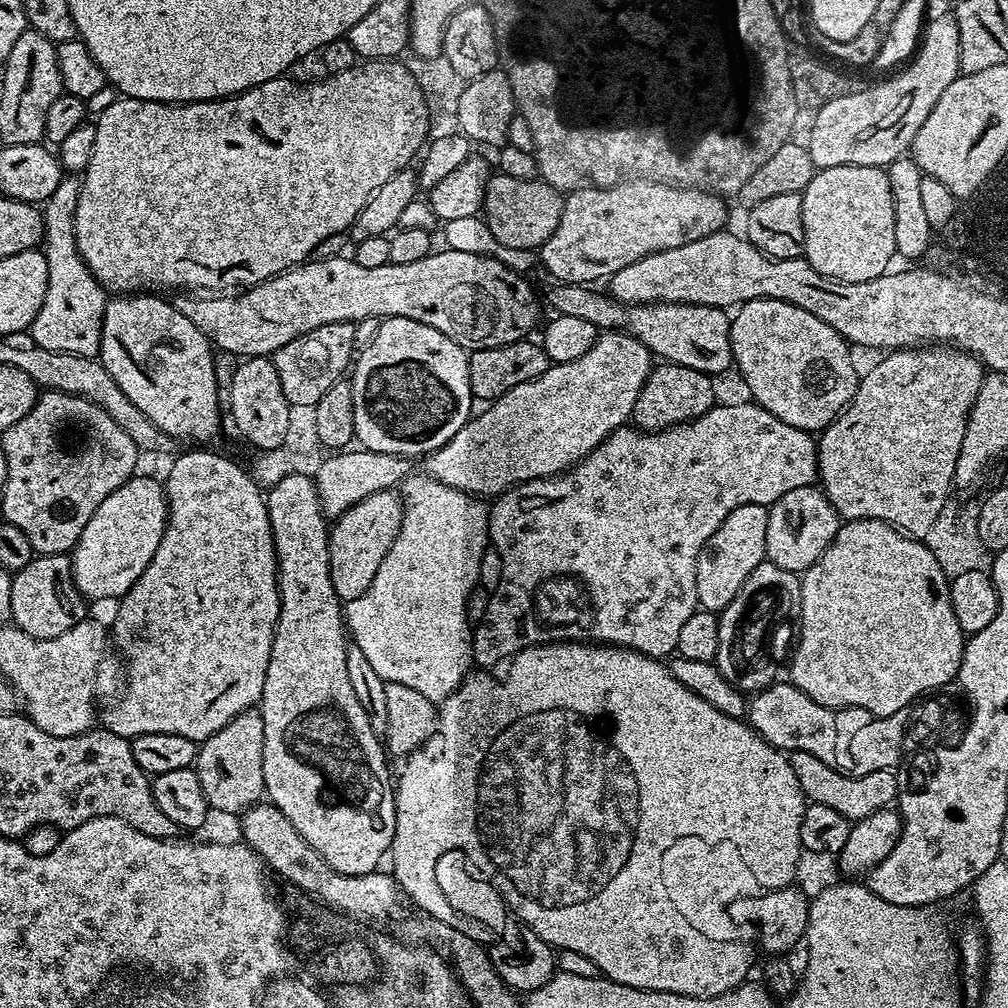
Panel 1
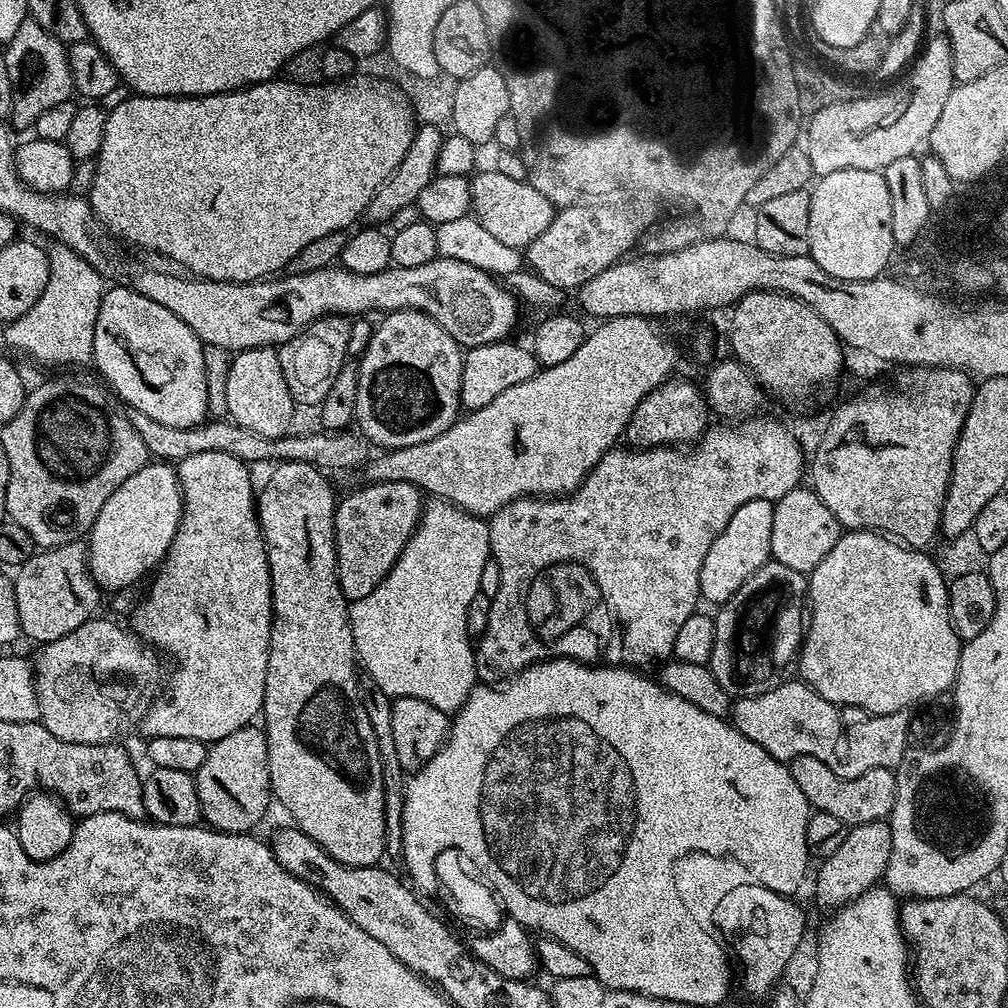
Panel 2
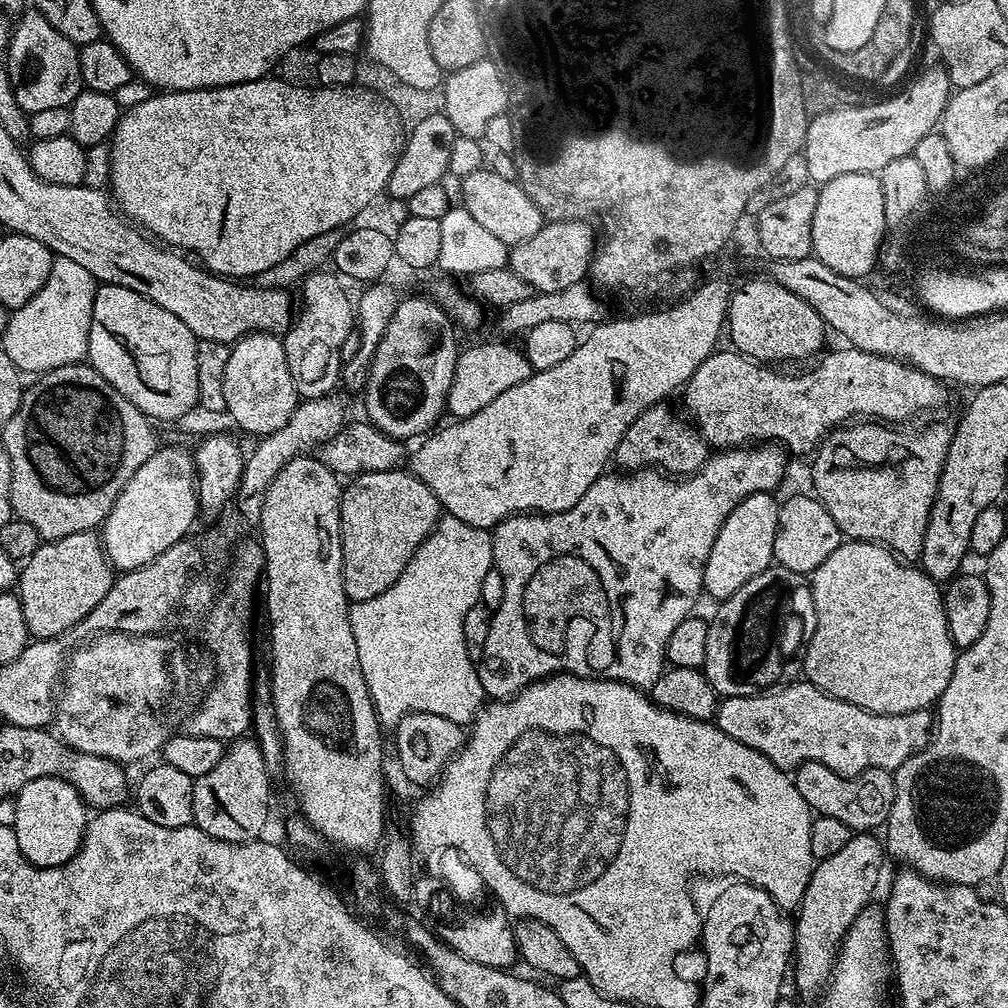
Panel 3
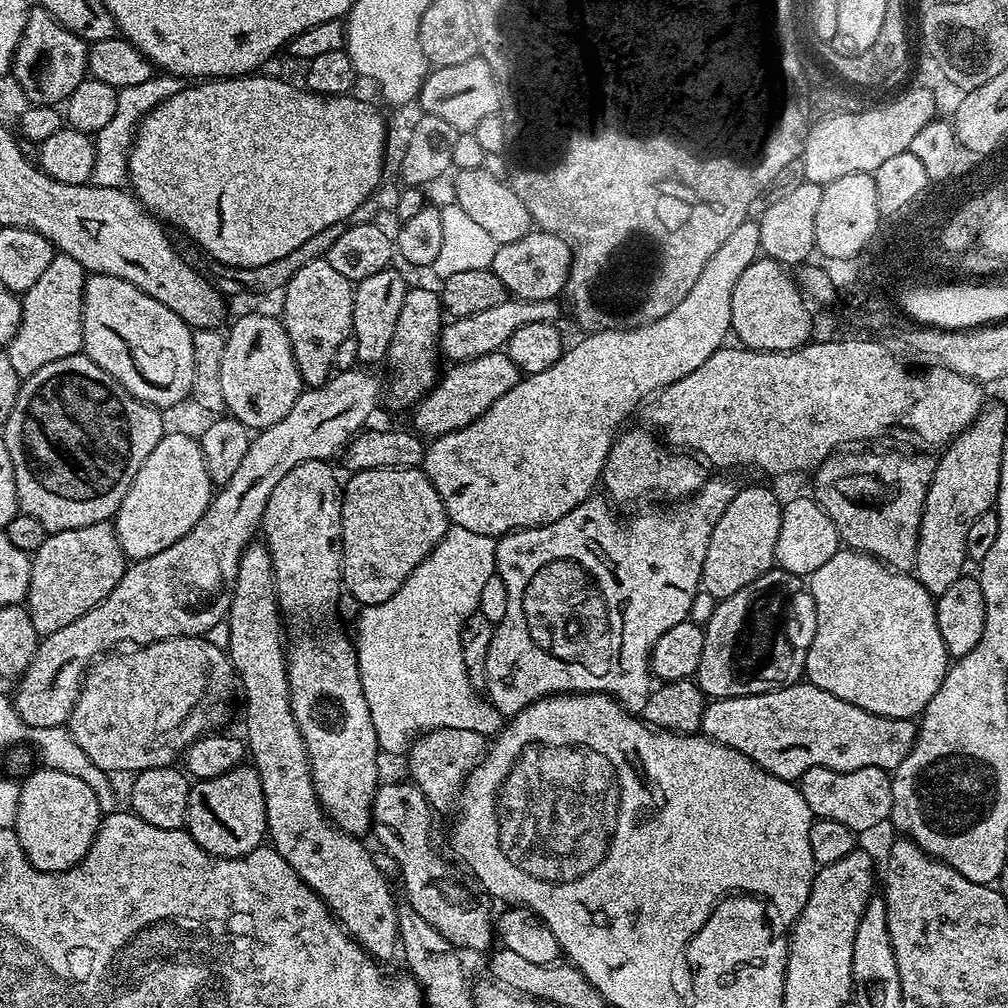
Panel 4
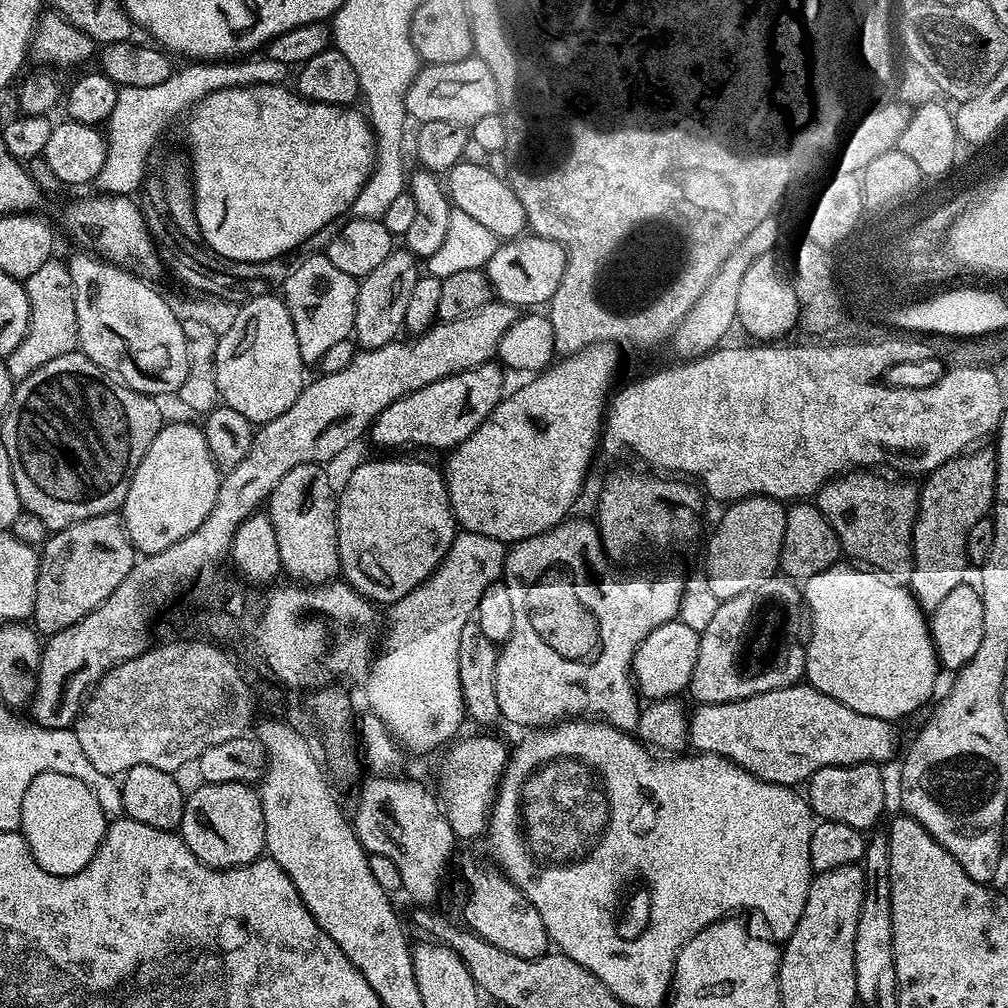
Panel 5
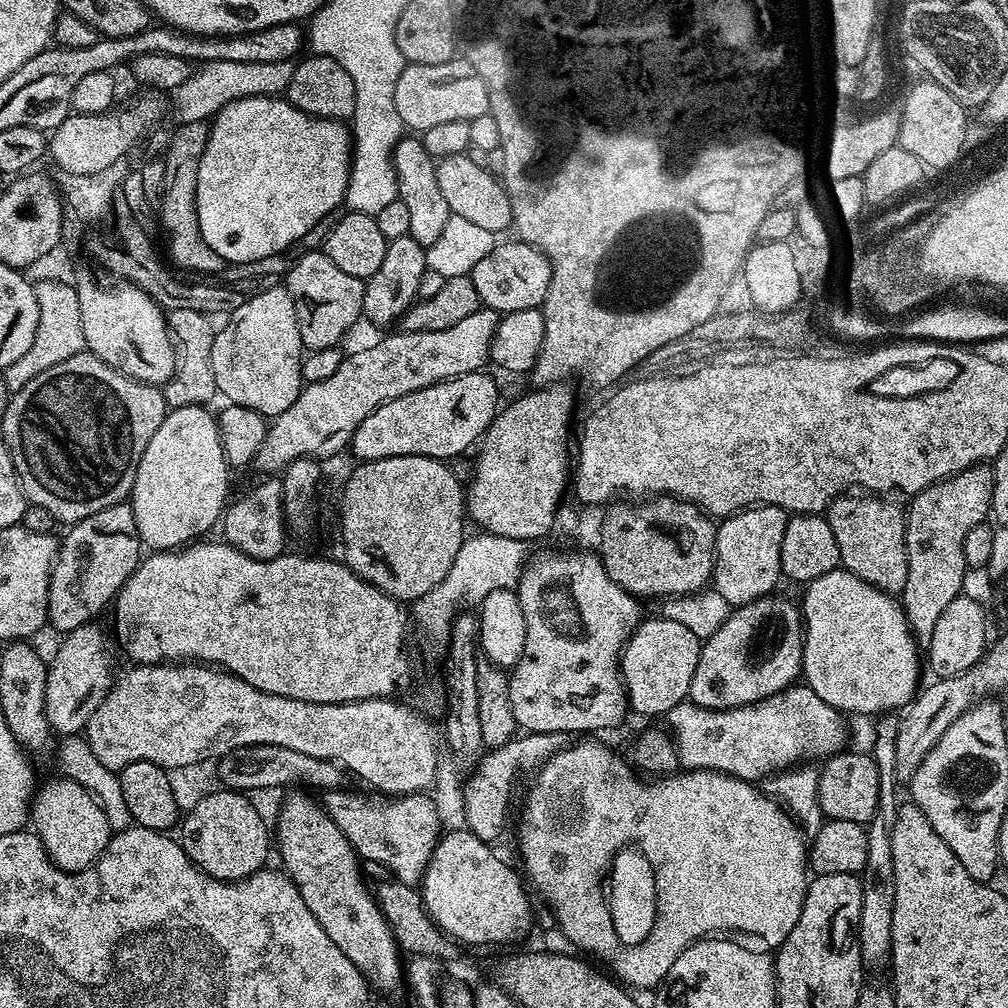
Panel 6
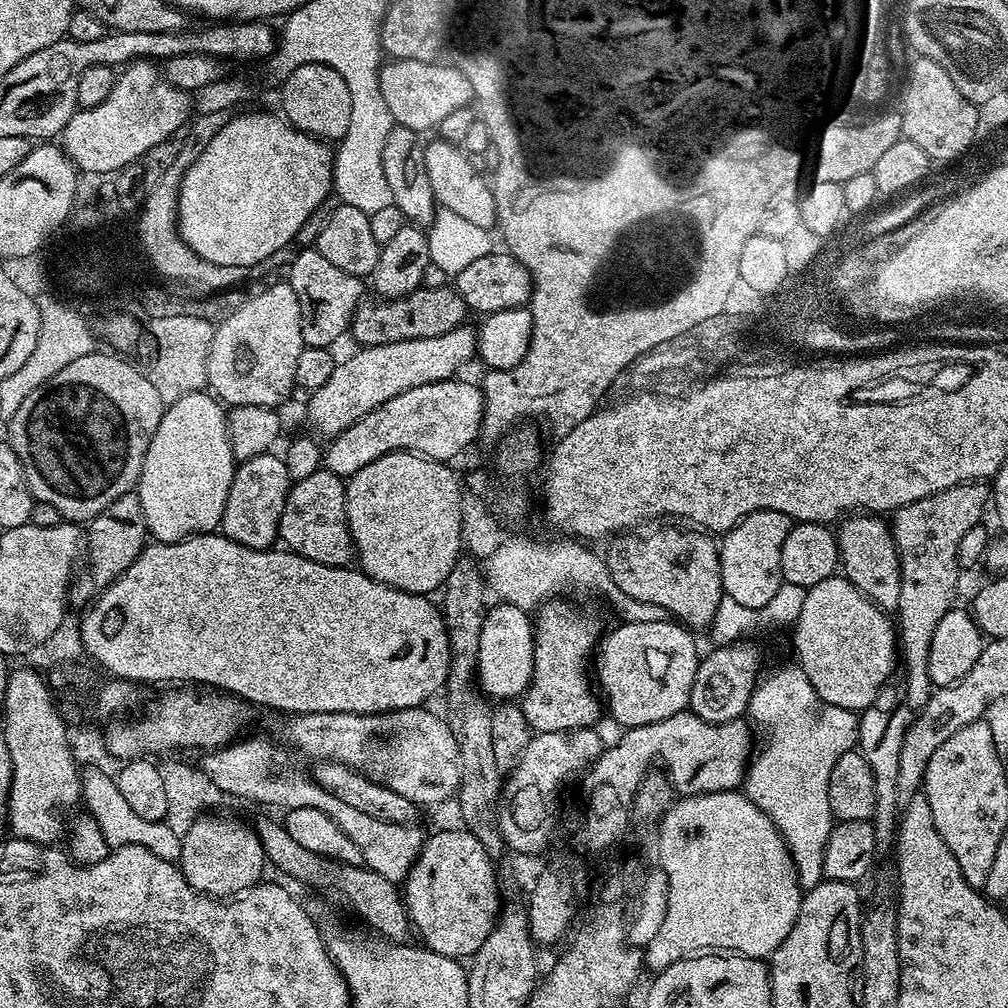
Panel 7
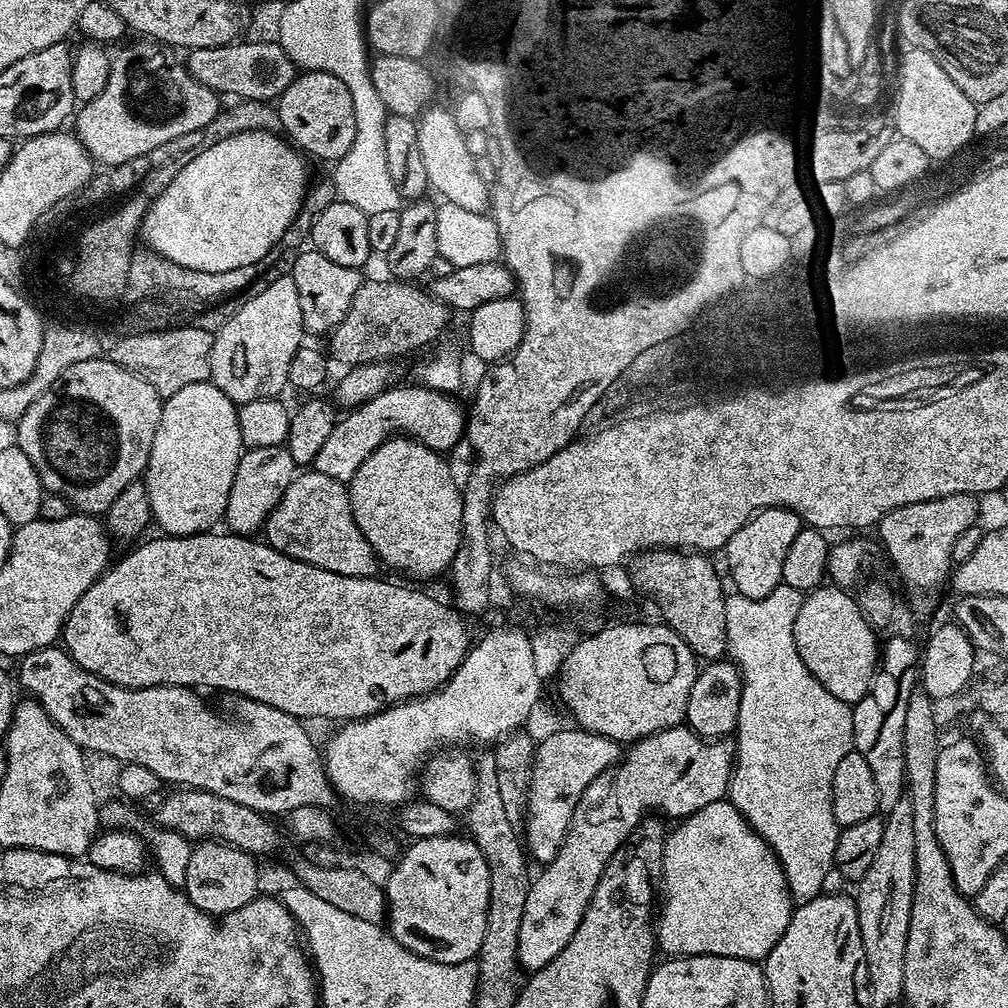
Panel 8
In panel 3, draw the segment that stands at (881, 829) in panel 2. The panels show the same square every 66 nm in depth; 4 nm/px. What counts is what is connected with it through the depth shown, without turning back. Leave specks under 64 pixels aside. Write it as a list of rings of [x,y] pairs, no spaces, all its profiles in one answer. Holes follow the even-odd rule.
[[[854,834],[850,842],[846,842],[846,846],[838,850],[838,854],[819,861],[813,867],[812,877],[806,886],[806,894],[798,909],[800,917],[795,917],[794,920],[796,926],[794,976],[796,972],[796,988],[800,991],[801,1001],[812,999],[815,1001],[827,989],[844,935],[850,930],[854,918],[858,918],[860,911],[873,903],[872,891],[875,890],[876,883],[880,880],[880,871],[884,868],[884,860],[886,861],[885,845],[881,841],[879,844],[874,837],[875,835],[872,834]]]

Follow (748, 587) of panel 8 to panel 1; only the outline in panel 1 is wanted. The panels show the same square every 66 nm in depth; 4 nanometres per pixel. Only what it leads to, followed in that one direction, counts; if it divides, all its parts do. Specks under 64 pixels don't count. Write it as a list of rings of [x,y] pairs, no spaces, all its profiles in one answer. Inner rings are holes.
[[[747,504],[738,506],[724,519],[722,526],[710,534],[706,546],[698,554],[696,563],[696,585],[698,586],[697,605],[703,611],[724,611],[730,602],[734,602],[734,594],[742,590],[742,582],[754,574],[759,564],[765,563],[766,557],[766,522],[768,521],[768,508],[763,504]]]

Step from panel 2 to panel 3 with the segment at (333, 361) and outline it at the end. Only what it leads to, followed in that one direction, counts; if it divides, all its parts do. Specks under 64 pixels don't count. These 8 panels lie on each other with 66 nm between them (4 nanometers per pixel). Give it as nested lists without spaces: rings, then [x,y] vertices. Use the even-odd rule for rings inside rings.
[[[315,270],[302,281],[304,309],[299,309],[292,327],[283,333],[286,366],[294,378],[297,397],[317,400],[335,393],[342,380],[342,342],[354,329],[354,304],[344,293],[341,277],[332,270]]]

